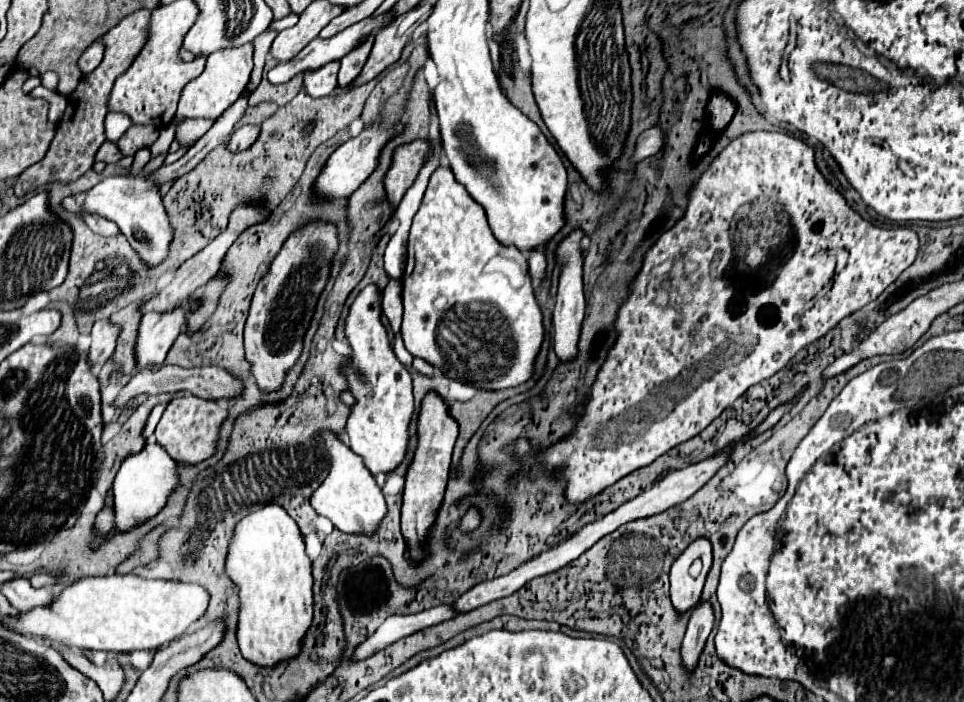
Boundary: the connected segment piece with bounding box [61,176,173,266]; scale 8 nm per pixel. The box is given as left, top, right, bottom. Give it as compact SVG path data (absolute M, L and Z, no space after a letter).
M111 176L95 184L91 190L85 192L83 204L77 202L75 196L67 196L61 202L63 210L71 214L83 216L83 212L93 212L99 216L105 216L107 220L113 220L119 228L121 234L127 236L127 240L133 244L133 248L139 252L141 260L147 266L159 264L167 256L167 246L173 238L171 228L169 228L169 218L167 212L161 204L159 190L153 188L151 180L139 178L139 176Z

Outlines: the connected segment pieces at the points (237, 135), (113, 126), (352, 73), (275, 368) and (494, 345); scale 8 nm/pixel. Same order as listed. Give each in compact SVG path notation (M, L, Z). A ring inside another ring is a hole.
M241 126L241 128L237 128L237 130L233 132L227 148L229 148L231 152L241 152L241 150L249 148L249 146L257 140L259 132L261 132L259 126Z
M109 112L105 118L105 136L109 142L117 142L127 128L131 126L131 120L125 114L117 114L117 112Z
M365 40L365 44L359 44L357 48L353 48L347 56L341 58L341 70L339 70L339 84L347 86L355 80L355 76L361 72L369 52L371 52L373 40Z
M313 222L295 232L277 258L271 262L269 274L261 280L253 294L249 318L245 324L245 356L253 364L251 372L257 384L271 392L283 382L283 374L301 354L303 334L313 316L315 302L327 282L331 256L337 250L337 232L331 224Z
M439 166L429 178L427 192L423 196L421 208L417 210L407 246L407 264L403 272L403 324L401 334L405 348L413 356L421 356L431 362L437 370L459 378L465 384L471 384L483 390L499 390L525 382L533 372L533 360L543 342L543 324L541 310L533 296L531 278L527 272L527 256L517 248L501 244L489 224L485 210L477 204L463 184L453 178L449 166ZM509 321L509 330L514 342L513 364L505 364L505 322Z

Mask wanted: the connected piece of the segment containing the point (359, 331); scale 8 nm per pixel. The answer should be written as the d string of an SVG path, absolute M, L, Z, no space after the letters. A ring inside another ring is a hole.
M367 284L353 300L345 320L345 336L351 346L351 356L345 358L339 372L345 376L347 388L355 398L345 426L349 448L363 458L371 474L389 472L399 466L407 450L407 426L413 416L413 384L411 370L395 356L387 328L381 322L381 290L377 284Z

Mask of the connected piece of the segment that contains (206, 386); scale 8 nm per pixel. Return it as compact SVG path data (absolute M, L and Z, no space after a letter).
M163 366L159 370L141 370L131 378L129 384L125 384L121 388L113 406L123 408L129 402L129 398L133 398L137 394L161 394L161 392L179 392L179 390L185 390L185 392L205 398L205 400L219 400L219 398L237 396L241 392L241 382L235 380L227 370L223 370L219 366L201 366L201 368L189 368L189 370L181 368L181 366Z

